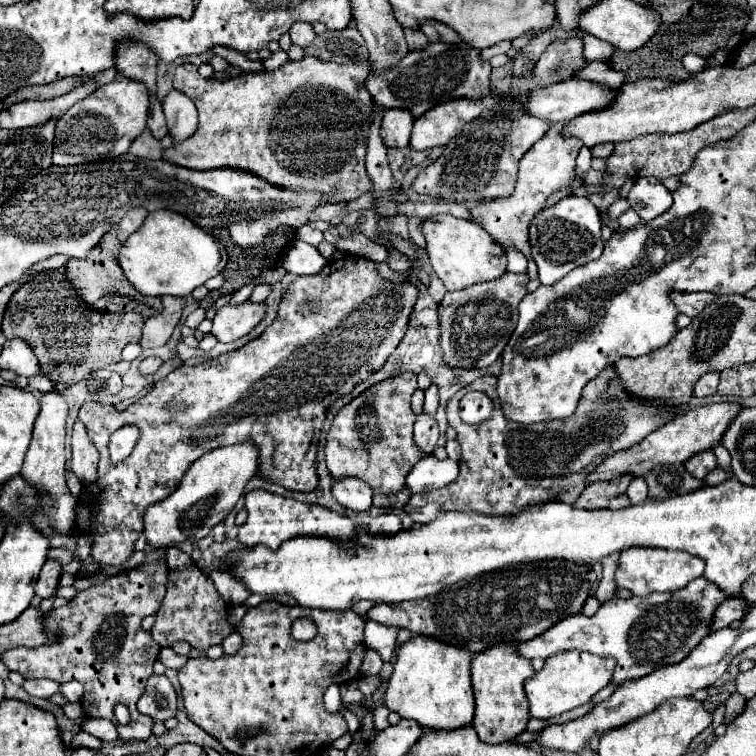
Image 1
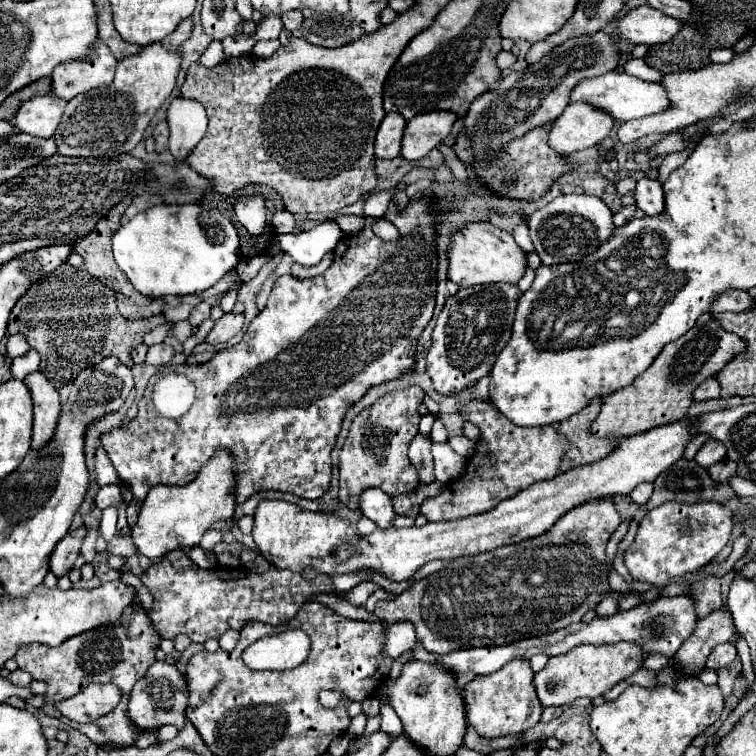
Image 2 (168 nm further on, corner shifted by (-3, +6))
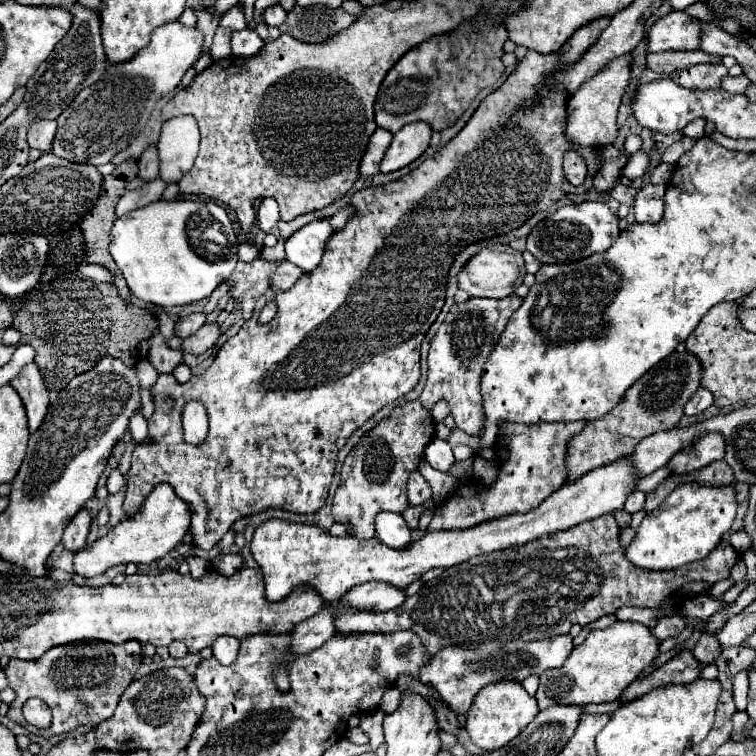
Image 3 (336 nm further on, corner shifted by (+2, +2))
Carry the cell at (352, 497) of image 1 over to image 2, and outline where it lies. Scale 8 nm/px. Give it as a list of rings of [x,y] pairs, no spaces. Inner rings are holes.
[[[366,489],[360,497],[360,509],[364,517],[372,519],[380,529],[390,529],[396,517],[392,501],[380,489]]]

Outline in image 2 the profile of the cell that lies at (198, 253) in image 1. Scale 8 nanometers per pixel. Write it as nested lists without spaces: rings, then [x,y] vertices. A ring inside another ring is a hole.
[[[200,203],[156,205],[138,213],[114,233],[112,251],[118,267],[146,297],[202,293],[240,261],[238,233],[230,219]]]

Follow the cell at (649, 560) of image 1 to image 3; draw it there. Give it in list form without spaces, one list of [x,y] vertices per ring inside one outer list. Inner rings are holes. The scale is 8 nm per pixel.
[[[697,483],[677,485],[671,495],[643,519],[625,557],[639,569],[647,571],[679,569],[685,563],[705,559],[731,529],[735,509],[735,491],[731,485],[711,489]]]

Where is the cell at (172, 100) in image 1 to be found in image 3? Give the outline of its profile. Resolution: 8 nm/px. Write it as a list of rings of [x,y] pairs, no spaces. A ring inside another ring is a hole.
[[[181,115],[163,123],[159,137],[159,177],[165,183],[177,183],[191,167],[199,153],[199,125],[195,117]]]

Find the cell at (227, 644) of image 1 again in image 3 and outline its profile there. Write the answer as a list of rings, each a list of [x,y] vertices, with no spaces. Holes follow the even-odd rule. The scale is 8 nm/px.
[[[231,635],[217,637],[217,641],[213,643],[213,657],[221,665],[231,665],[237,659],[237,651],[239,651],[239,641]]]

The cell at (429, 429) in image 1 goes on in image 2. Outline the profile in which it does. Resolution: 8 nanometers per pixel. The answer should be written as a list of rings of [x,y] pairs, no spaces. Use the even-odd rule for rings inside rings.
[[[418,435],[412,443],[410,443],[410,463],[416,467],[418,477],[420,477],[420,485],[428,485],[434,481],[434,465],[432,465],[432,453],[430,453],[432,441],[428,437]]]

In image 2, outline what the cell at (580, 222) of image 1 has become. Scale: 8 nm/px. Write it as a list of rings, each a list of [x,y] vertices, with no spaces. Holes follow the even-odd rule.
[[[560,195],[546,207],[532,213],[528,219],[528,227],[536,253],[544,265],[578,261],[594,253],[602,243],[608,241],[614,231],[612,211],[602,199],[594,195]]]

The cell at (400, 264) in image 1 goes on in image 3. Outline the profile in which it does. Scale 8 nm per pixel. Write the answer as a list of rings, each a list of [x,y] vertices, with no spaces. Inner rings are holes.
[[[609,17],[589,21],[555,53],[541,55],[527,51],[507,81],[483,99],[467,125],[433,157],[425,159],[425,163],[399,181],[357,191],[351,197],[351,205],[355,205],[361,215],[333,233],[319,267],[301,277],[289,291],[267,289],[259,297],[253,317],[243,323],[235,337],[225,341],[211,367],[191,377],[187,383],[179,383],[173,375],[159,375],[157,383],[151,387],[153,405],[155,397],[159,401],[173,397],[173,401],[169,405],[155,405],[149,417],[147,439],[135,443],[123,503],[129,517],[139,511],[157,483],[169,483],[175,493],[191,505],[191,533],[195,545],[211,549],[237,519],[261,513],[267,507],[285,507],[293,513],[315,513],[323,507],[335,473],[337,453],[347,443],[349,435],[383,405],[403,397],[419,383],[419,347],[445,303],[447,273],[451,267],[451,263],[443,263],[439,265],[439,273],[433,271],[433,259],[441,259],[441,243],[461,245],[463,249],[467,243],[509,233],[531,215],[547,211],[563,193],[587,193],[593,187],[597,151],[581,149],[563,135],[565,91],[561,87],[549,91],[545,95],[547,99],[523,117],[515,115],[515,107],[535,93],[543,73],[551,73],[563,63],[577,61],[583,51],[595,43],[609,21]],[[569,149],[579,151],[587,163],[587,177],[581,187],[571,185],[563,173],[563,155]],[[411,271],[423,275],[411,275]],[[411,289],[421,289],[421,293],[411,297]],[[269,301],[277,303],[277,315],[261,325],[257,317]],[[187,401],[203,403],[209,415],[209,433],[201,445],[191,445],[183,439],[181,413]]]

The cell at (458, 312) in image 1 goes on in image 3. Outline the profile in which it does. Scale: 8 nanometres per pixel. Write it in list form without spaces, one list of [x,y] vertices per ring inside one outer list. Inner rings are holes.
[[[509,295],[505,299],[479,299],[471,297],[465,303],[455,303],[445,321],[441,323],[439,331],[429,343],[429,375],[427,385],[419,397],[425,409],[433,409],[437,401],[447,401],[451,415],[459,429],[465,433],[477,435],[483,427],[485,413],[481,403],[481,369],[491,355],[491,349],[495,349],[495,343],[499,335],[503,333],[509,317],[521,307],[523,299],[517,295]]]

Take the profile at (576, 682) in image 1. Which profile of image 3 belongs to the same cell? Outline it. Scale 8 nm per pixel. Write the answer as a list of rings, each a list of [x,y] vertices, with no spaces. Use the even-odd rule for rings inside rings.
[[[617,621],[607,629],[593,629],[583,645],[577,645],[563,667],[543,673],[537,689],[539,709],[553,705],[587,705],[587,703],[607,703],[621,697],[623,689],[633,683],[639,673],[653,663],[657,657],[659,641],[649,633],[649,629],[635,621]]]

